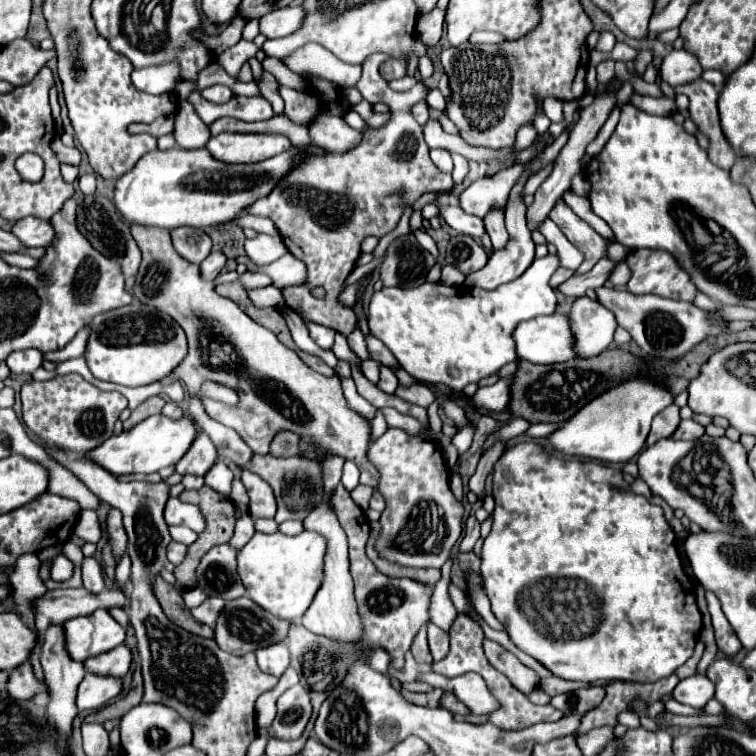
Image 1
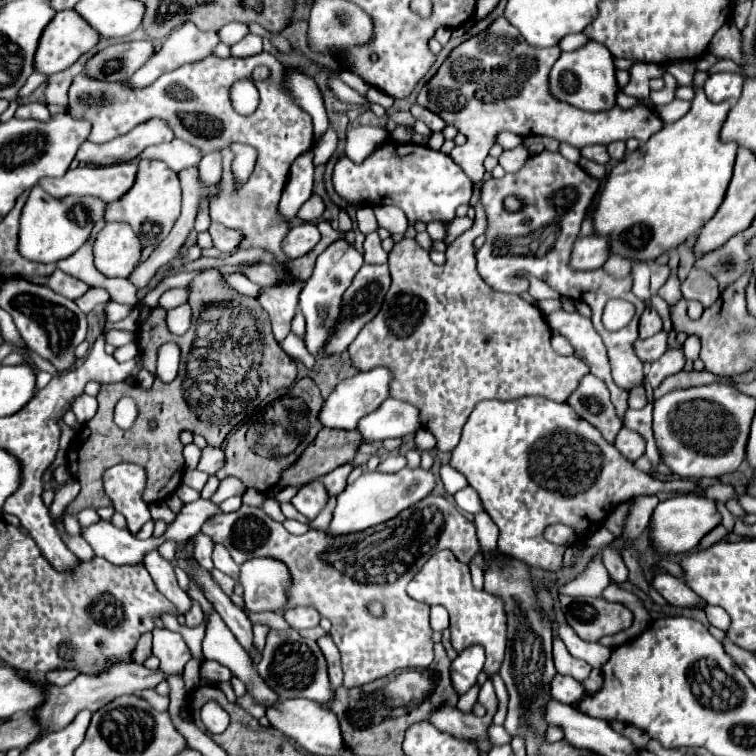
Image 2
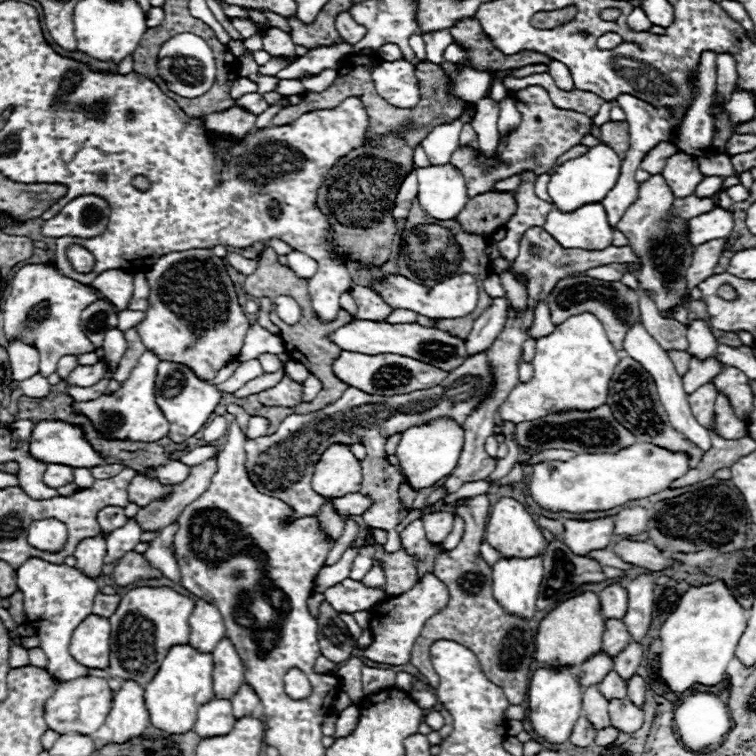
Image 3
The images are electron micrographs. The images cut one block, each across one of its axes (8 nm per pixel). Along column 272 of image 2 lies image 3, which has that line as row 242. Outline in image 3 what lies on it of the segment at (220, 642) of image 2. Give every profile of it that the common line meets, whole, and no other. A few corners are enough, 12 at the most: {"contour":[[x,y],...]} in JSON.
{"contour":[[714,210],[690,220],[694,246],[728,238],[732,212]]}

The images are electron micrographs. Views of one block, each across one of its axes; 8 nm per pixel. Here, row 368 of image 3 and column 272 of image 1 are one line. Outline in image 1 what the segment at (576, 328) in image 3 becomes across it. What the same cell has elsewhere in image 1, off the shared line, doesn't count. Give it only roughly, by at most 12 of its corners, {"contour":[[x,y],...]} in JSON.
{"contour":[[256,532],[238,552],[246,596],[302,618],[326,538]]}

